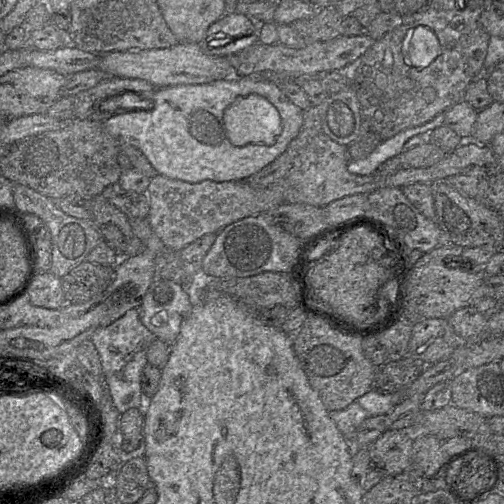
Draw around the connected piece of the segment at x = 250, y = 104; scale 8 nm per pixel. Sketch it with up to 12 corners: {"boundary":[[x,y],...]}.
{"boundary":[[232,76],[158,88],[103,127],[157,174],[246,181],[303,110]]}

